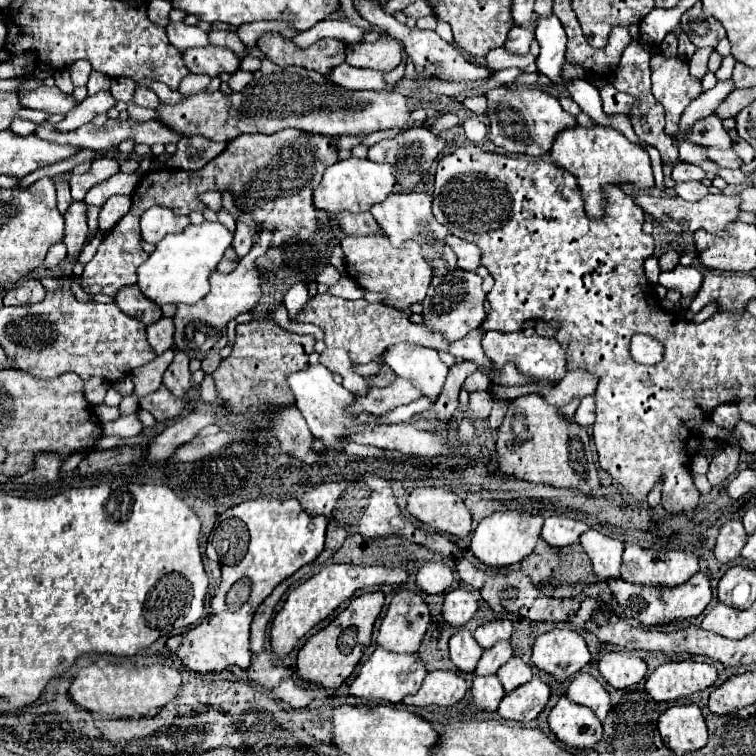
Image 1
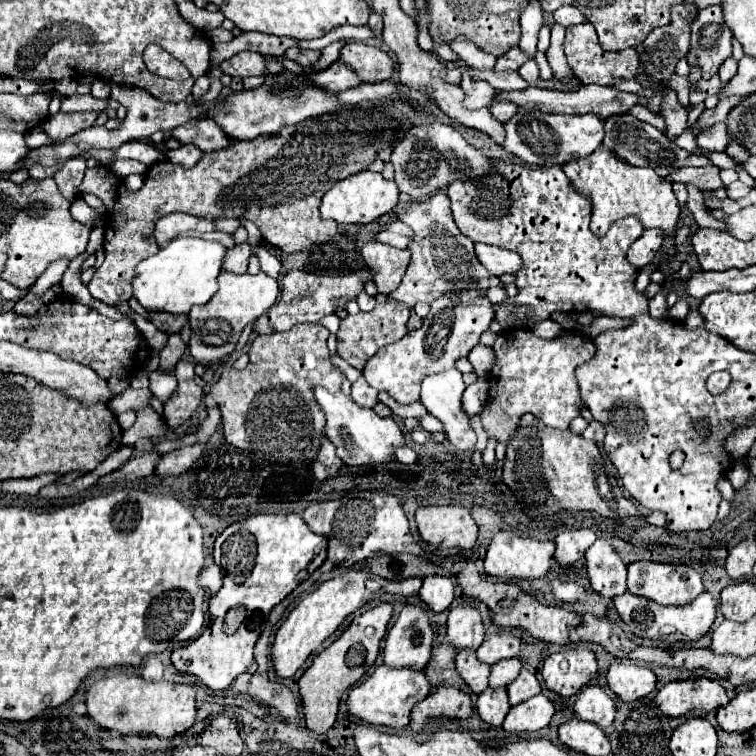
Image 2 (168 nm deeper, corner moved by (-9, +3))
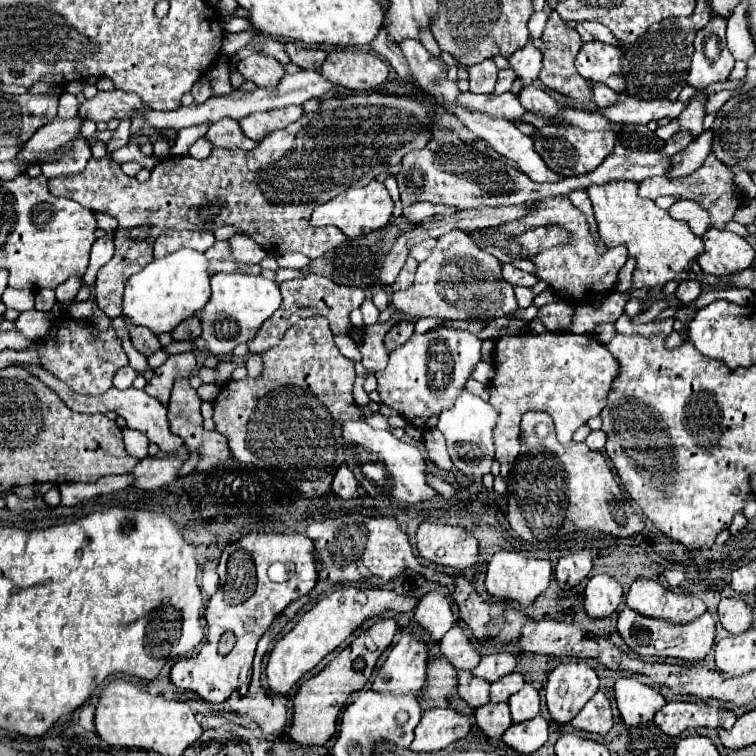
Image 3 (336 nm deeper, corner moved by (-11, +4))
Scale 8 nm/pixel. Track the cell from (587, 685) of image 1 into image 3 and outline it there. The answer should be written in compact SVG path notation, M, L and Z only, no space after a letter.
M599 690L585 706L583 710L571 720L571 724L577 730L585 732L597 732L597 734L607 734L613 726L613 714L611 714L611 704L603 690Z

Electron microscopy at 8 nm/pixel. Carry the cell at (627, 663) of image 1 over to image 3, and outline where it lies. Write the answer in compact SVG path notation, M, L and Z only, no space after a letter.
M621 676L615 680L615 702L627 726L653 720L653 714L665 704L665 698L653 688L639 682L635 676Z

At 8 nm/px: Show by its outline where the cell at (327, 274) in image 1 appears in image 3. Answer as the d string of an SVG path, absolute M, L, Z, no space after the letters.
M367 298L367 300L361 304L361 312L363 312L363 324L375 324L377 318L379 318L379 310L377 310L377 306L371 302L371 298Z

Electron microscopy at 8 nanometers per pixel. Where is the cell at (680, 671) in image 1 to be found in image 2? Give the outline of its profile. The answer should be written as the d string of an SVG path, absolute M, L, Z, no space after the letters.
M677 681L667 683L655 697L655 705L665 717L683 717L693 709L713 711L725 707L729 697L717 681Z

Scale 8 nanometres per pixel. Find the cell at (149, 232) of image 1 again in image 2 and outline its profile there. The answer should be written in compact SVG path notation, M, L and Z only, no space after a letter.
M171 213L165 215L157 221L155 225L155 239L157 245L163 247L167 245L171 239L185 235L185 233L207 233L207 231L215 231L213 221L209 219L197 219L193 215L181 215L181 213Z

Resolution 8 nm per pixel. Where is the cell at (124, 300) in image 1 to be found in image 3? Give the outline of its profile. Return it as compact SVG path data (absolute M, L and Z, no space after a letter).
M195 316L187 318L187 322L175 326L175 330L171 332L173 340L193 340L193 338L197 338L199 334L201 334L201 322L199 322Z

